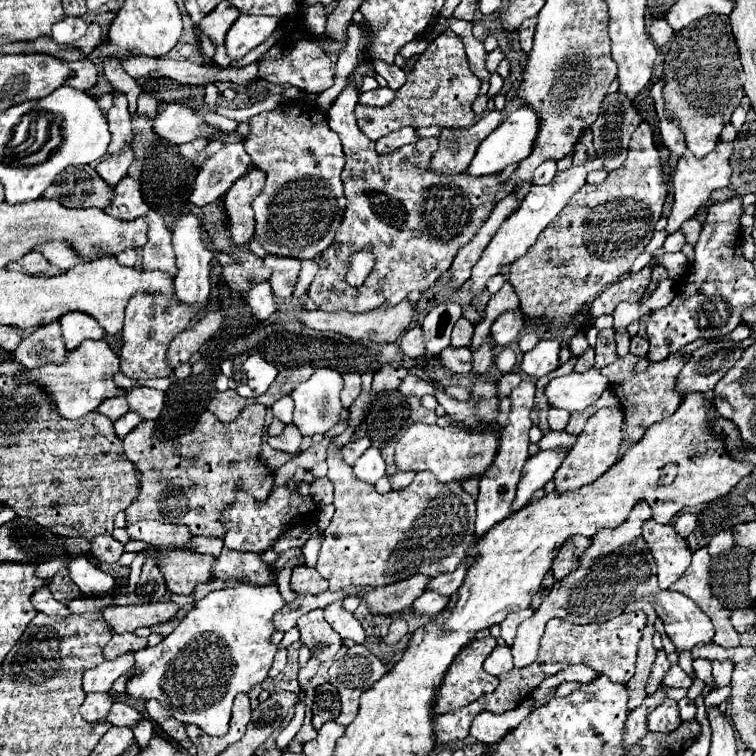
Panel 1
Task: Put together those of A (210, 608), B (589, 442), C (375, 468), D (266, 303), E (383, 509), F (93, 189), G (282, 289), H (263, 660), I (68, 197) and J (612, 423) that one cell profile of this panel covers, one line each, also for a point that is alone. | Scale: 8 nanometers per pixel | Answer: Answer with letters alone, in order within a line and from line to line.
A H
B J
C
D
E
F I
G

